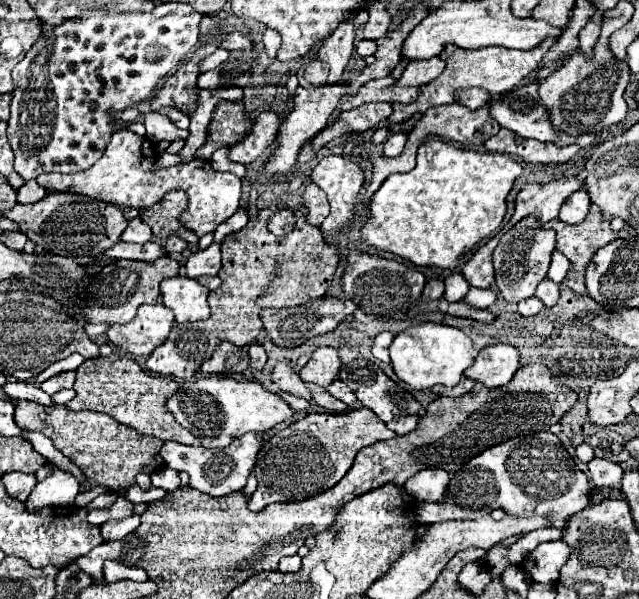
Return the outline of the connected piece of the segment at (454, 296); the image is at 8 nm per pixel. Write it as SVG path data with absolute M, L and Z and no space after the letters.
M453 273L445 279L445 293L443 299L447 299L449 303L461 301L465 297L465 293L469 291L469 283L463 279L461 273Z

